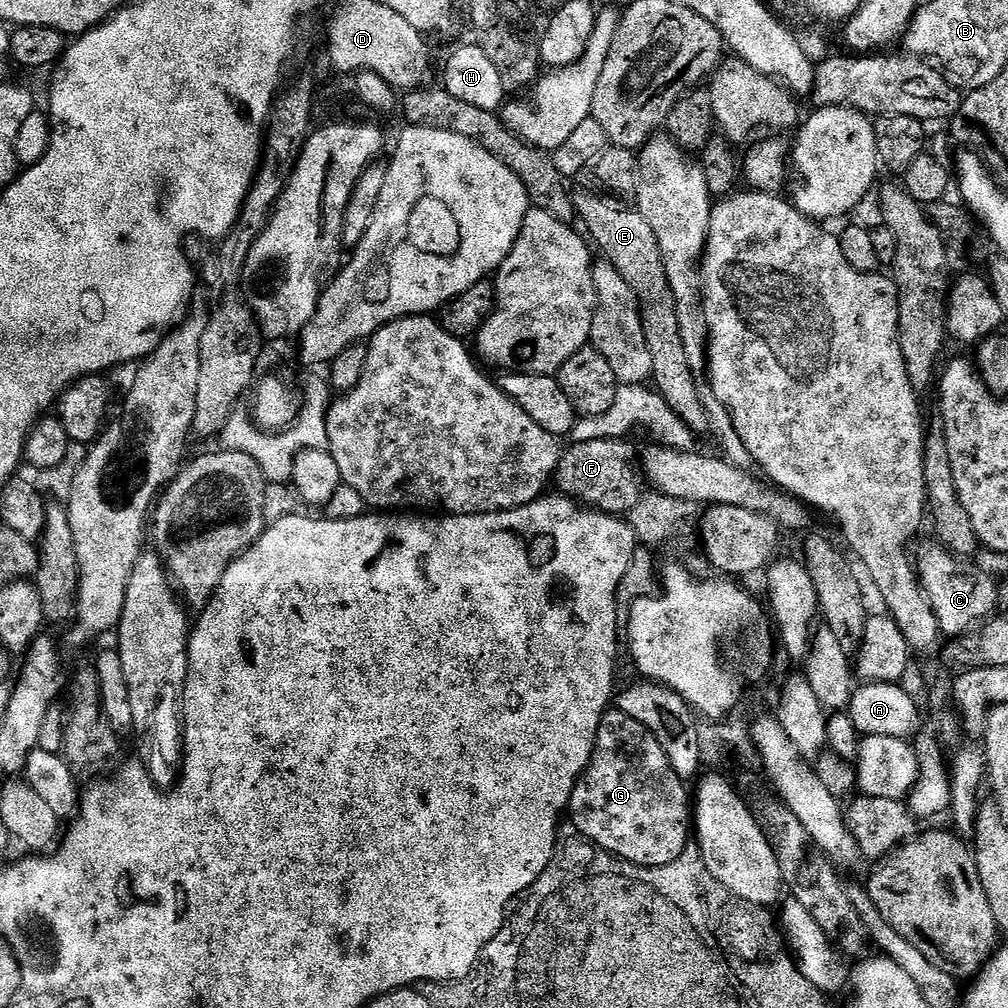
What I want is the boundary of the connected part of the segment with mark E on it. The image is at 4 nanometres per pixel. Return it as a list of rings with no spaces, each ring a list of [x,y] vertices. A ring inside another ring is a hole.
[[[580,190],[580,193],[577,191],[573,195],[572,205],[576,207],[579,223],[584,223],[583,231],[590,237],[591,243],[595,245],[598,252],[598,247],[600,247],[600,252],[604,255],[601,257],[607,263],[612,264],[614,270],[618,270],[618,274],[622,274],[622,278],[626,278],[626,286],[630,286],[630,290],[634,290],[634,298],[640,303],[642,334],[646,334],[646,347],[650,349],[650,366],[652,367],[650,380],[656,392],[662,394],[662,398],[666,398],[670,410],[674,410],[674,414],[678,414],[678,418],[682,418],[682,422],[686,422],[686,426],[690,426],[692,432],[707,433],[709,427],[706,406],[701,391],[696,386],[695,373],[690,370],[686,352],[682,347],[682,336],[678,330],[678,316],[674,306],[674,290],[670,290],[670,278],[666,278],[662,250],[658,250],[658,238],[654,238],[654,230],[651,228],[650,222],[646,222],[646,218],[642,218],[642,214],[638,210],[629,210],[611,199],[598,197],[586,190]]]

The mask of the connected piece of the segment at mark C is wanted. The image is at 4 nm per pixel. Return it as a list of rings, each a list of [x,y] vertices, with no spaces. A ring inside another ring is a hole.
[[[933,546],[921,554],[920,560],[918,556],[915,565],[920,587],[923,588],[945,637],[963,637],[997,611],[997,581],[992,581],[982,569],[975,568],[972,562],[965,562],[944,548]]]

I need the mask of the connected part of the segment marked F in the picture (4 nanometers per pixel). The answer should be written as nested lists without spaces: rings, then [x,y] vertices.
[[[627,439],[599,440],[572,444],[563,449],[556,467],[554,484],[557,484],[559,495],[567,496],[577,504],[599,510],[607,516],[624,518],[633,510],[642,498],[640,484],[642,476],[638,471],[638,452]]]

